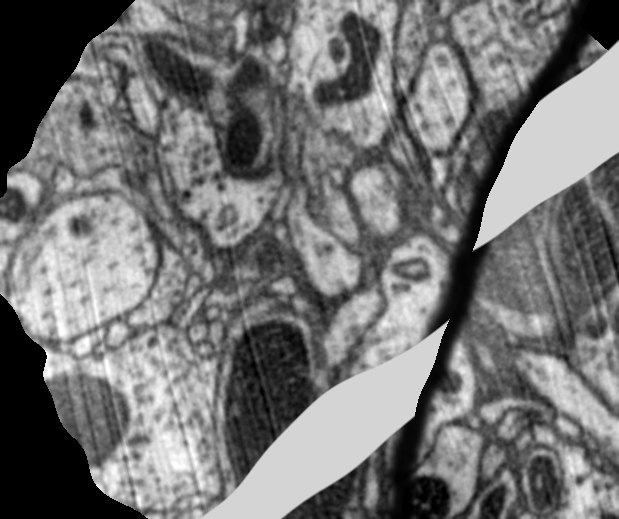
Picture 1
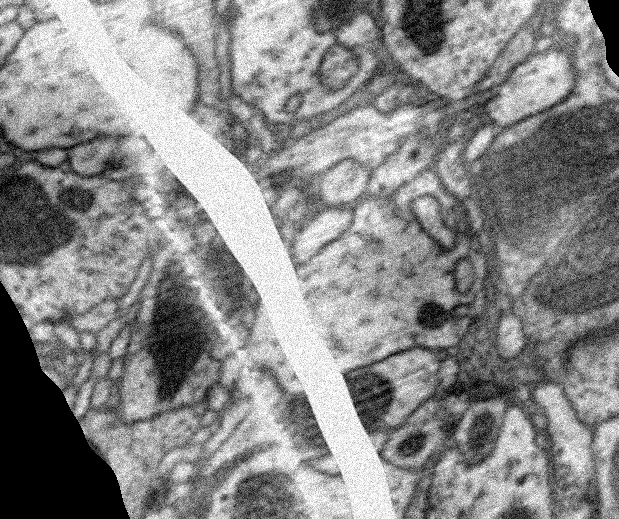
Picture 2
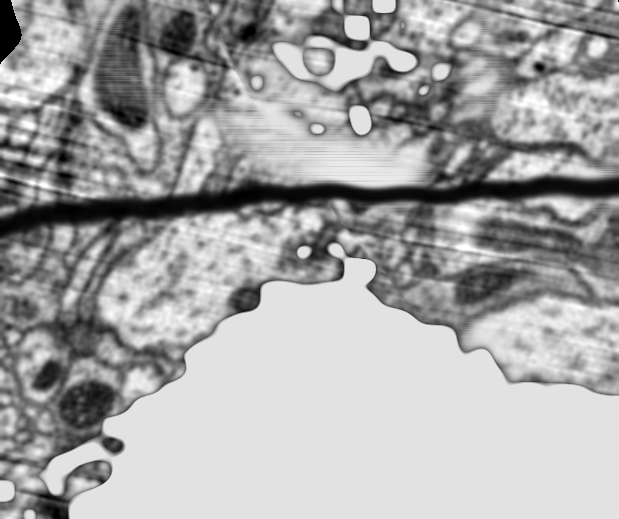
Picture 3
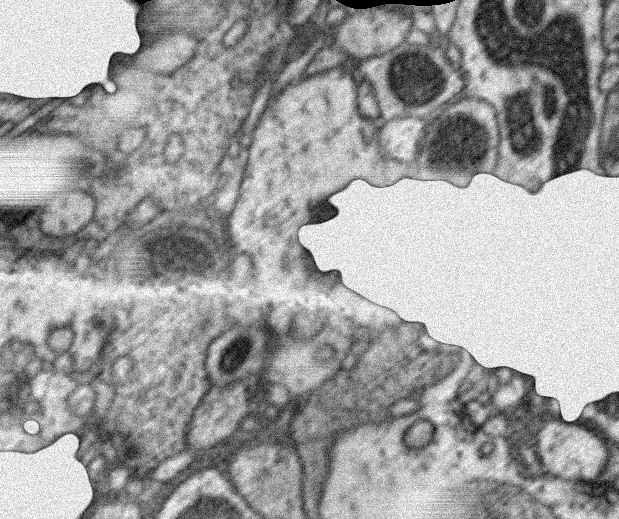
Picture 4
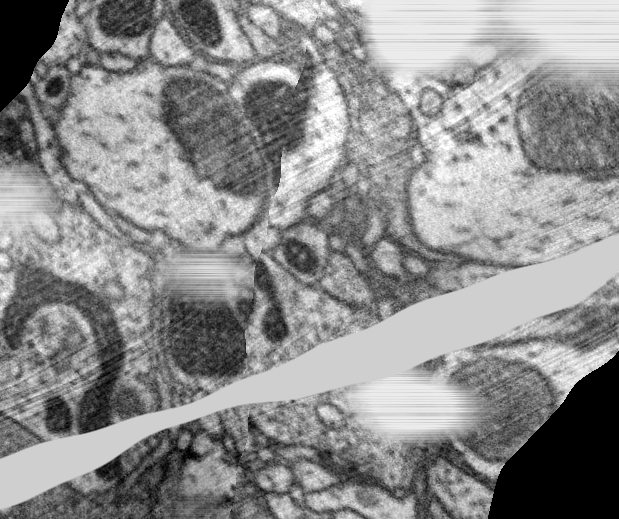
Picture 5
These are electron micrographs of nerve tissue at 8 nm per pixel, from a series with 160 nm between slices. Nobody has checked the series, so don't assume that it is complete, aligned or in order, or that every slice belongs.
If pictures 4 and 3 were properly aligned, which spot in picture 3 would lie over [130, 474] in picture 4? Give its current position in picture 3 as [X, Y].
[464, 138]

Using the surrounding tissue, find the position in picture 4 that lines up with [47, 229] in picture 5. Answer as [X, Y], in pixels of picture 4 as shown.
[203, 77]

